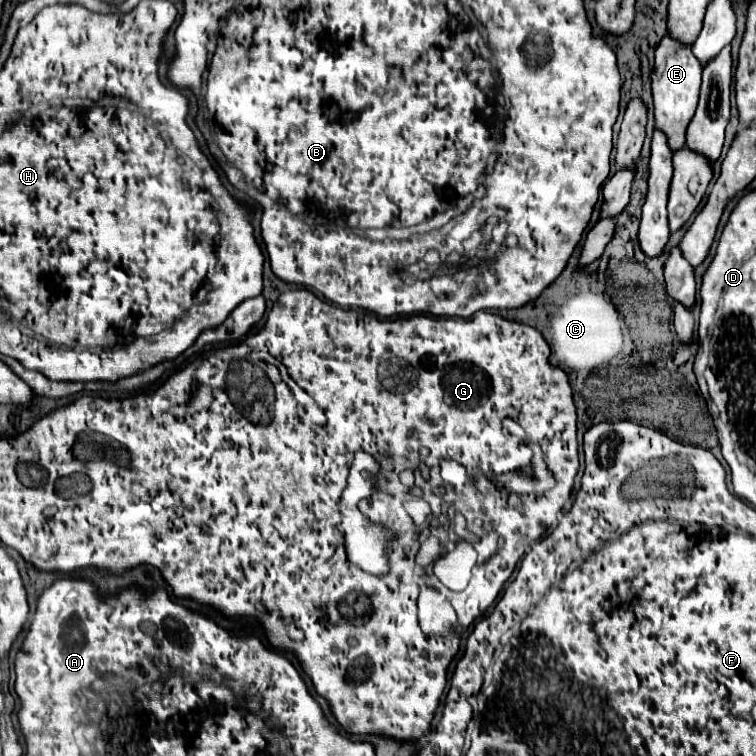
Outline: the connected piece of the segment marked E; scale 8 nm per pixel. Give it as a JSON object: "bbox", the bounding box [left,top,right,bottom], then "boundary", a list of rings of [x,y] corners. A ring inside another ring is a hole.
{"bbox":[652,37,700,151],"boundary":[[[664,37],[656,49],[656,65],[652,71],[652,99],[654,99],[654,119],[656,129],[666,135],[672,151],[682,149],[686,143],[686,127],[696,111],[700,93],[700,61],[692,55],[690,47],[682,47],[678,41]]]}

